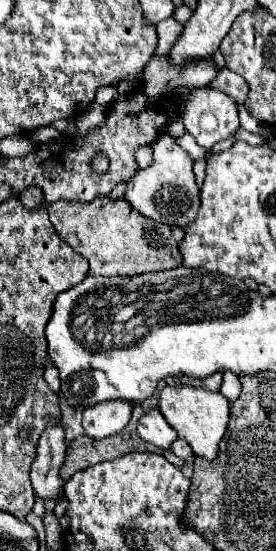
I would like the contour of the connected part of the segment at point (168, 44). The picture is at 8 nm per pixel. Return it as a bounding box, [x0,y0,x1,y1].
[154,18,182,56]

